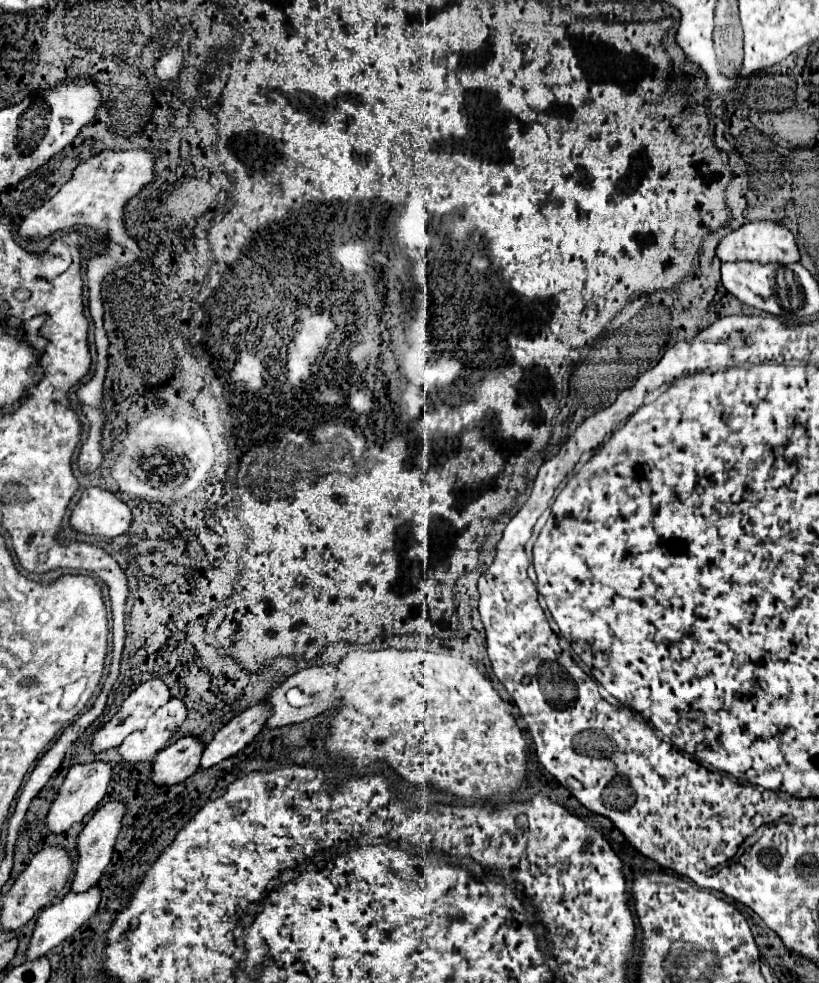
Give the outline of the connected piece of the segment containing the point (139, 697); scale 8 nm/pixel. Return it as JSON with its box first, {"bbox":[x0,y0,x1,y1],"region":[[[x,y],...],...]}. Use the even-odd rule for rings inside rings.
{"bbox":[92,680,170,754],"region":[[[148,680],[140,684],[120,706],[120,710],[94,734],[92,752],[100,754],[104,750],[116,748],[122,740],[144,728],[146,720],[170,700],[168,686],[162,680]]]}

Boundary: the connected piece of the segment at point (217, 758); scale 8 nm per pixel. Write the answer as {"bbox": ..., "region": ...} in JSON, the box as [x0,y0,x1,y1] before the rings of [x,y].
{"bbox":[200,704,268,768],"region":[[[256,704],[234,716],[230,722],[226,722],[214,734],[212,742],[204,748],[200,758],[200,768],[210,768],[240,752],[246,744],[250,744],[256,738],[266,718],[268,718],[268,708],[264,708],[264,704]]]}

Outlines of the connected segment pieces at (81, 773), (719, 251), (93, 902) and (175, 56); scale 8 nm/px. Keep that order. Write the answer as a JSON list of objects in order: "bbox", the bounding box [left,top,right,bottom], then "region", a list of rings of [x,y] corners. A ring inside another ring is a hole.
[{"bbox":[46,762,112,834],"region":[[[90,762],[90,764],[76,764],[70,768],[70,772],[64,778],[64,784],[58,790],[56,800],[50,806],[50,812],[46,816],[48,832],[52,834],[66,834],[74,824],[82,822],[86,814],[90,814],[100,800],[106,796],[106,788],[112,778],[112,766],[106,762]]]},{"bbox":[716,222,800,264],"region":[[[748,222],[744,226],[740,226],[738,230],[730,232],[728,236],[724,236],[720,240],[720,244],[716,246],[716,256],[724,262],[724,260],[756,260],[760,264],[768,264],[768,262],[780,262],[780,264],[792,264],[800,260],[798,254],[798,246],[794,242],[794,236],[788,228],[776,224],[776,222]]]},{"bbox":[26,886,100,960],"region":[[[92,886],[84,894],[68,892],[60,904],[46,908],[36,920],[26,950],[26,960],[38,960],[46,956],[54,946],[72,936],[84,924],[84,920],[88,920],[96,912],[98,902],[100,890],[98,886]]]},{"bbox":[156,46,184,80],"region":[[[178,46],[170,48],[170,50],[158,60],[158,64],[156,64],[156,74],[158,74],[158,78],[162,78],[162,80],[172,80],[172,78],[176,78],[176,76],[180,74],[182,56],[184,56],[184,54],[180,52]]]}]

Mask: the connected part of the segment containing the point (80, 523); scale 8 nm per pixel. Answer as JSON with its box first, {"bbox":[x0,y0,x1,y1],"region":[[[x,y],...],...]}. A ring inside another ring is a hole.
{"bbox":[70,486,132,538],"region":[[[90,486],[70,514],[70,528],[98,538],[114,538],[130,528],[132,512],[112,492]]]}

